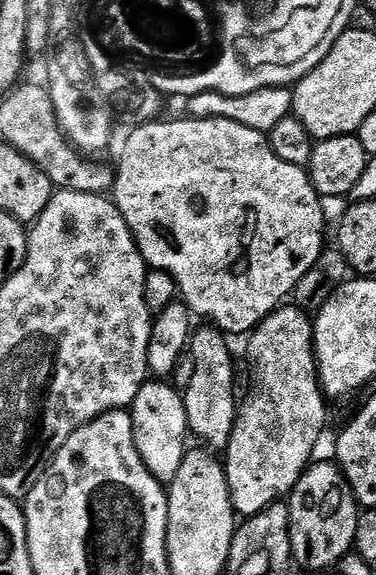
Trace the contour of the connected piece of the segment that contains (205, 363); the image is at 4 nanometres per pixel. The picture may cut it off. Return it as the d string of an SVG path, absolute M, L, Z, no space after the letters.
M204 324L204 327L191 335L188 346L188 352L192 354L194 362L190 384L183 393L189 431L209 447L227 447L238 413L236 366L227 341L229 342L229 339L221 328L214 324Z

